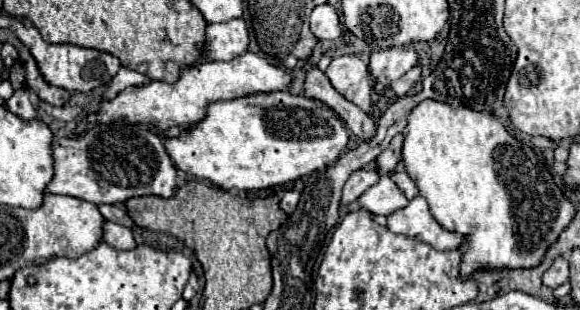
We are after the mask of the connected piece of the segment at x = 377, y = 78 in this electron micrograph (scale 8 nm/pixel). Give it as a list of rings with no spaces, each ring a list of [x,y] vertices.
[[[385,48],[373,52],[369,58],[369,72],[373,76],[373,88],[379,96],[389,90],[393,80],[399,80],[407,70],[417,64],[417,52],[405,48]]]

